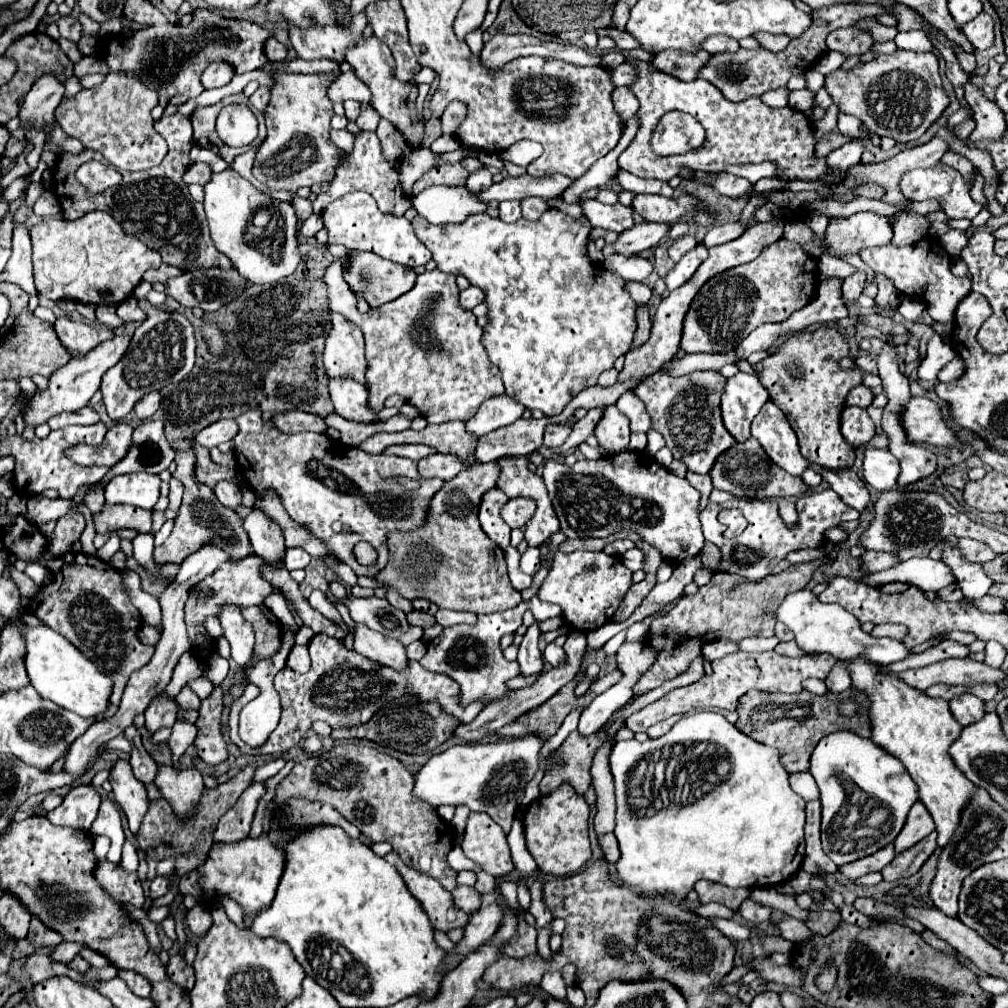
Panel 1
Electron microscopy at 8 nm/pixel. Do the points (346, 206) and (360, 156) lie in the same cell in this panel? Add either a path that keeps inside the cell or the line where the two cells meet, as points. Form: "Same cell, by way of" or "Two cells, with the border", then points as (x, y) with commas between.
Two cells, with the border (321, 215), (327, 208), (327, 205), (330, 205), (333, 201), (349, 193), (363, 190), (374, 197), (378, 208), (382, 212), (400, 216)

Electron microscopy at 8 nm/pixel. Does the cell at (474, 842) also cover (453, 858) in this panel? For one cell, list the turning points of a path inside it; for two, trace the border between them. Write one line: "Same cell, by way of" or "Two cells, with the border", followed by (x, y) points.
Two cells, with the border (460, 845), (463, 848), (465, 855), (469, 859), (472, 859), (474, 861), (474, 864), (479, 864), (488, 874)

